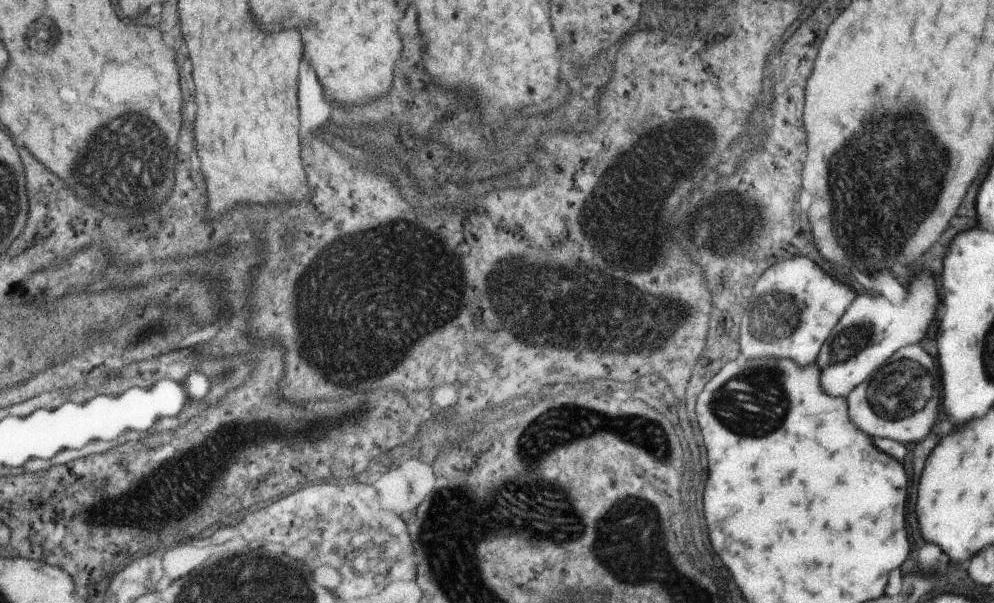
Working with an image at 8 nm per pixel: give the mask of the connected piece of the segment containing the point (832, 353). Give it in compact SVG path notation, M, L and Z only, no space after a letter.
M928 270L916 274L906 292L906 300L899 305L888 302L884 296L860 294L860 298L856 298L856 306L852 306L848 314L843 314L844 318L840 317L836 334L832 334L828 346L824 346L824 354L819 354L820 362L816 362L821 368L821 386L825 393L846 398L879 368L885 367L900 349L920 345L930 324L939 322L942 306L938 284Z

